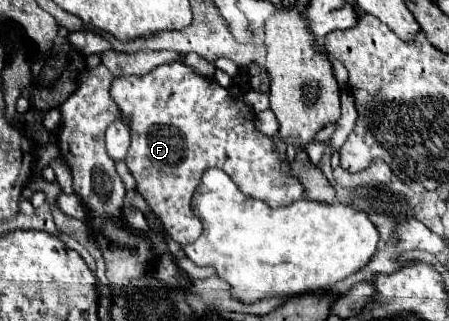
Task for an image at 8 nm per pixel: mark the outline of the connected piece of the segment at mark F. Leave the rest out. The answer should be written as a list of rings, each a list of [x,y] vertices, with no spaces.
[[[182,57],[172,63],[158,65],[154,71],[142,77],[114,77],[110,85],[110,97],[120,111],[120,119],[130,125],[130,151],[126,165],[138,183],[136,189],[176,243],[186,245],[196,241],[202,233],[200,221],[190,211],[190,199],[196,185],[200,183],[202,173],[210,167],[228,173],[246,197],[264,201],[272,209],[278,205],[286,207],[302,199],[302,185],[282,171],[280,159],[272,149],[272,139],[256,129],[254,111],[250,113],[250,107],[242,99],[232,97],[212,77],[204,79],[198,75],[192,67],[186,65]]]

